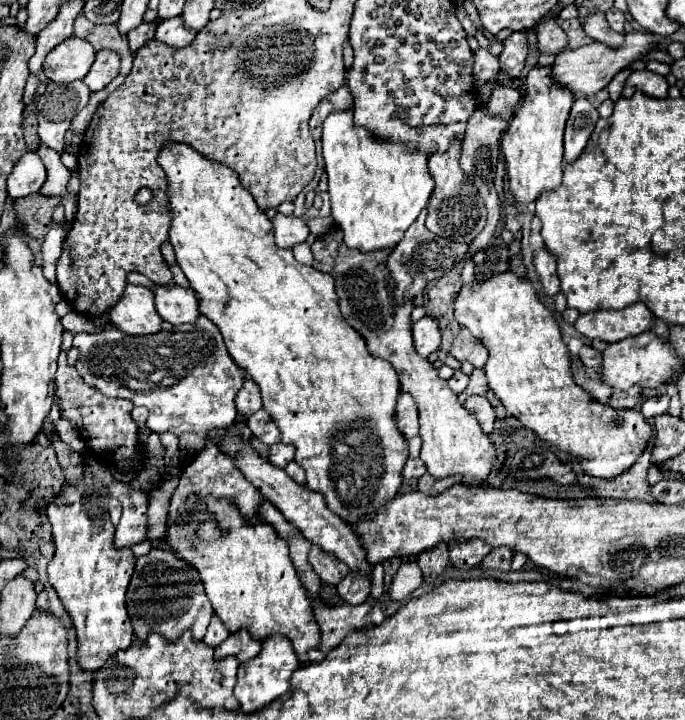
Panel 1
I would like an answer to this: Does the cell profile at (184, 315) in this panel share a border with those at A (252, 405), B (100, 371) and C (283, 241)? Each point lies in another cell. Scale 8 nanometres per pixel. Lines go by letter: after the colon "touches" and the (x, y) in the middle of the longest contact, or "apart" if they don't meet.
A: apart
B: touches (187, 323)
C: apart

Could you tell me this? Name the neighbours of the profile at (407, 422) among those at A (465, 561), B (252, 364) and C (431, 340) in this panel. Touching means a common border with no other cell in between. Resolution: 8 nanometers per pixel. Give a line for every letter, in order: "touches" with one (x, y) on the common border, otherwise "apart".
A: apart
B: touches (396, 419)
C: apart

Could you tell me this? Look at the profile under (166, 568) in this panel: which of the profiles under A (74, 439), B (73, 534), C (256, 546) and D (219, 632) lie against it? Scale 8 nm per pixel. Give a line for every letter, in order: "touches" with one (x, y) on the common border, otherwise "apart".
A: apart
B: touches (125, 601)
C: touches (199, 578)
D: touches (207, 627)

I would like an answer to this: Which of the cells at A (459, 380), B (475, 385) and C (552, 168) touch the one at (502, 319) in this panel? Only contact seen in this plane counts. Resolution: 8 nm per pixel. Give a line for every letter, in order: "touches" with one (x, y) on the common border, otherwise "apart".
A: apart
B: touches (486, 379)
C: apart

